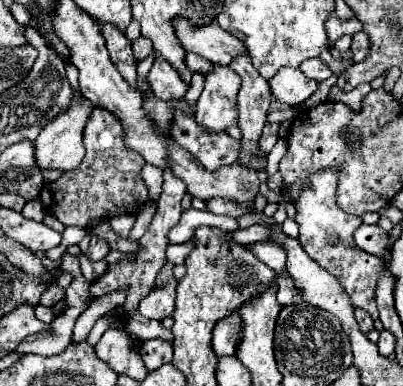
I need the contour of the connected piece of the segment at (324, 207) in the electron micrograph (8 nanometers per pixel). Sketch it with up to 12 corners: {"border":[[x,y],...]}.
{"border":[[337,171],[305,179],[295,221],[305,253],[379,313],[381,257],[353,243],[361,217],[335,203]]}

